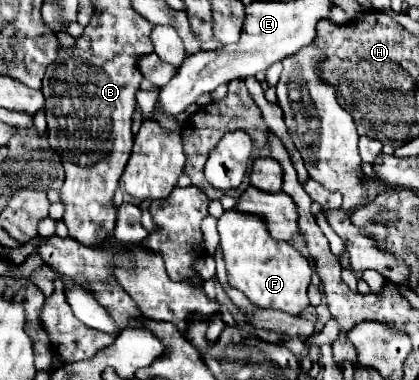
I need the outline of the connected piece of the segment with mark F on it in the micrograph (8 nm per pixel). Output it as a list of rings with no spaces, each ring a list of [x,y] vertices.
[[[236,207],[224,211],[218,219],[220,245],[228,269],[228,281],[232,287],[244,291],[244,295],[260,309],[278,309],[290,315],[300,315],[308,305],[306,289],[310,285],[312,267],[310,261],[296,251],[290,243],[274,241],[266,229],[266,221],[254,213],[242,213]]]

